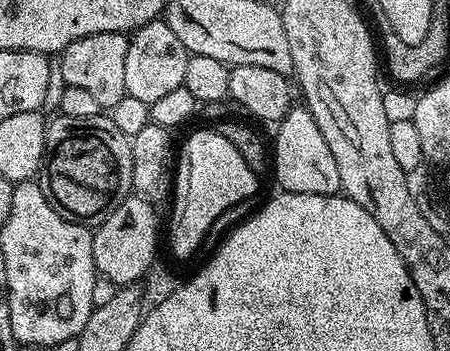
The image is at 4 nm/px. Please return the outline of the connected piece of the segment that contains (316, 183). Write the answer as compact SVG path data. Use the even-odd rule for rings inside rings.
M291 108L277 129L274 145L272 141L272 173L274 169L274 177L279 185L277 188L287 193L335 196L342 188L340 170L336 167L336 159L332 159L332 151L328 151L328 143L324 143L324 135L320 135L320 127L316 127L309 109Z

